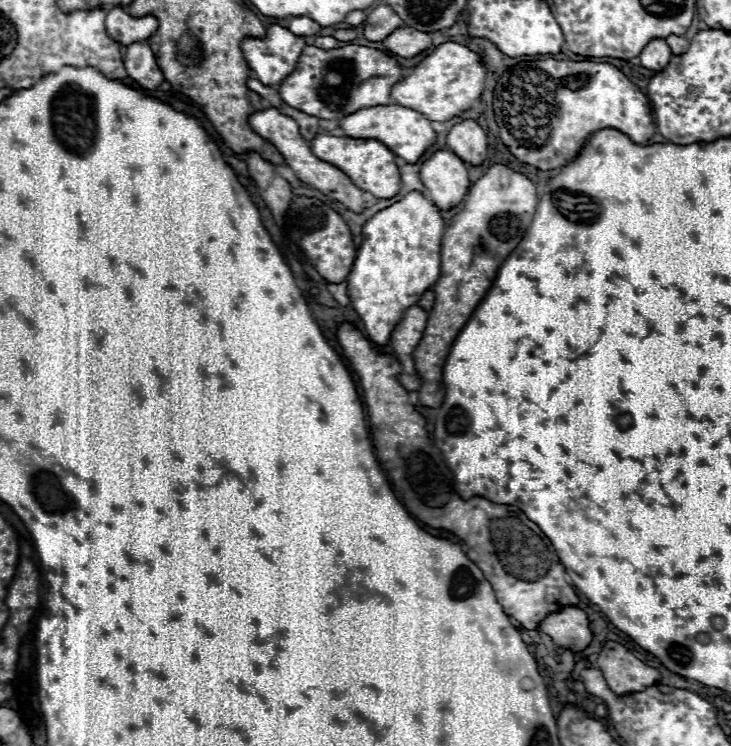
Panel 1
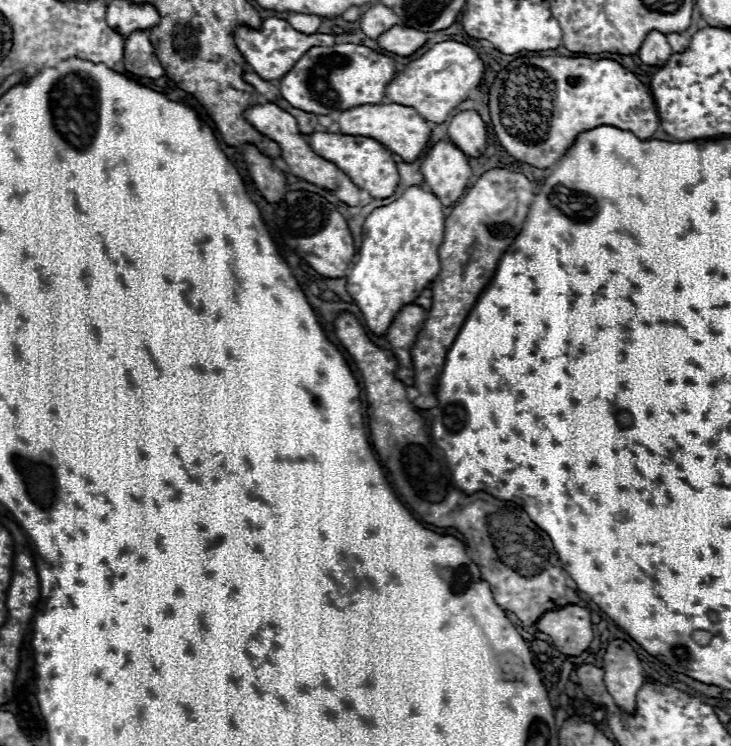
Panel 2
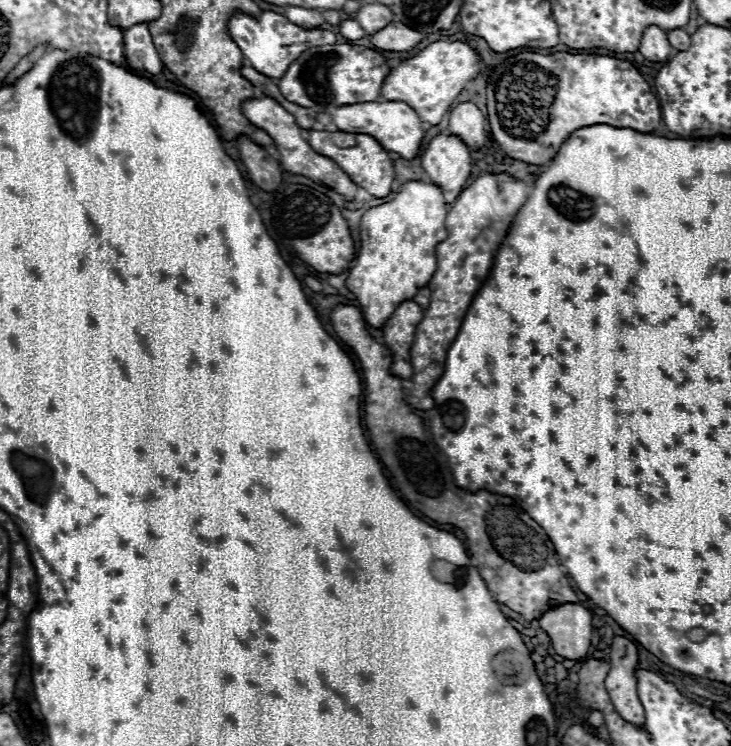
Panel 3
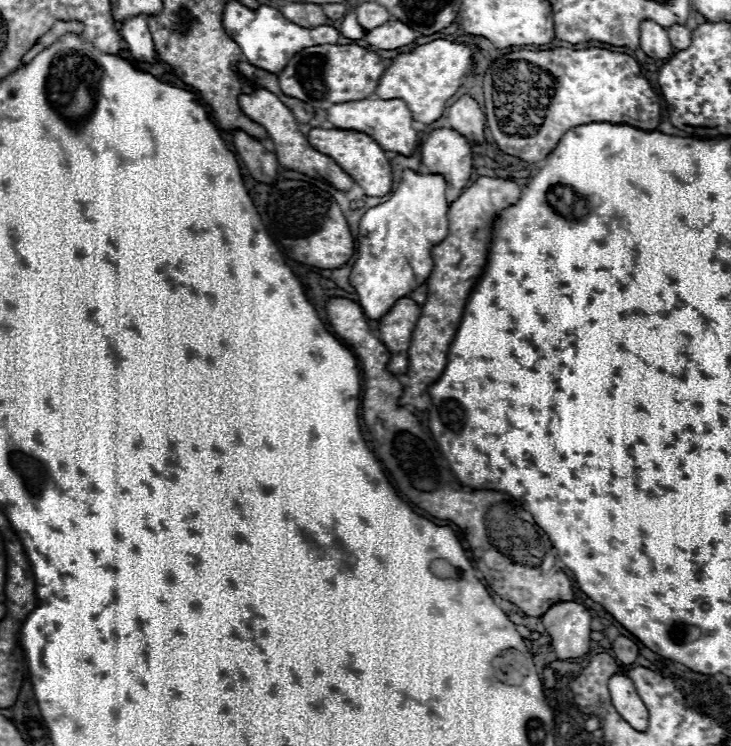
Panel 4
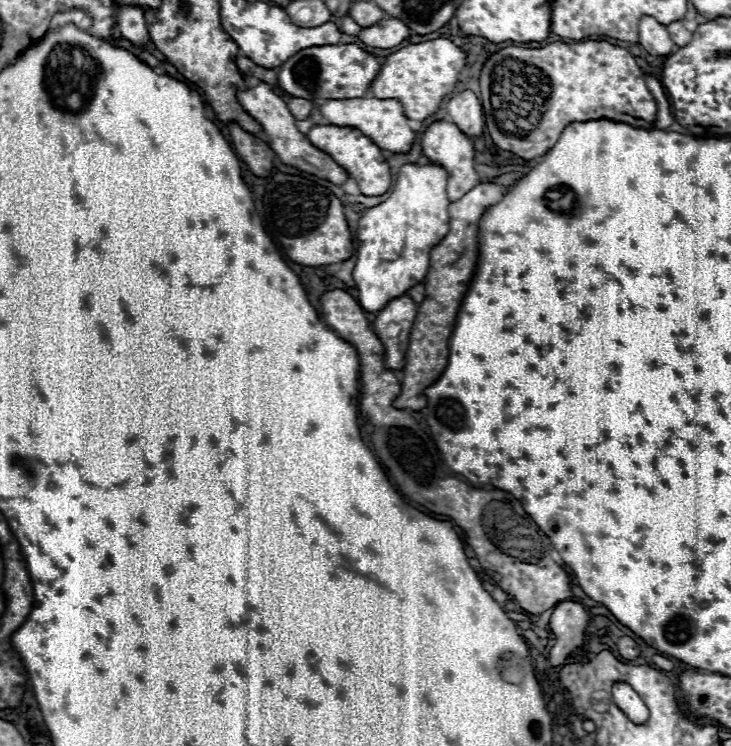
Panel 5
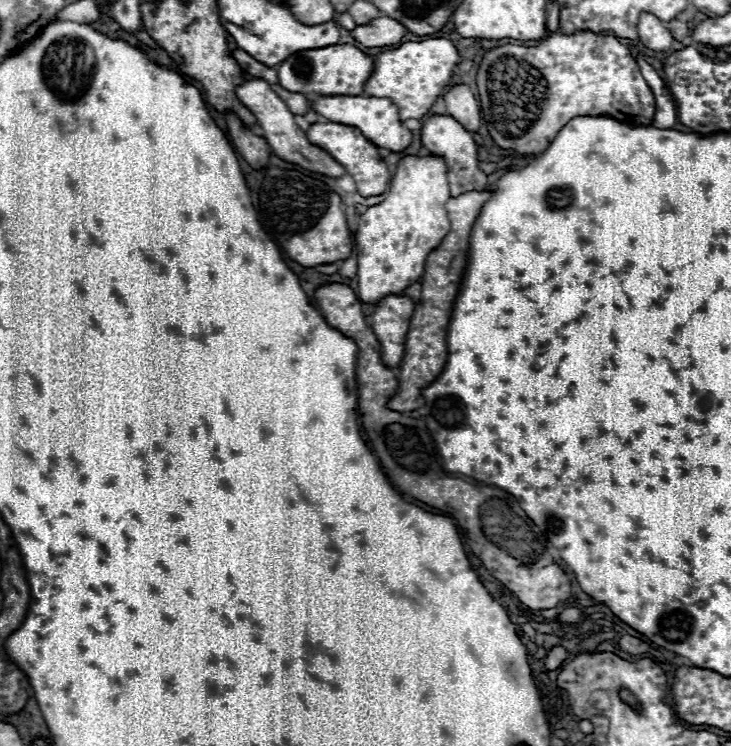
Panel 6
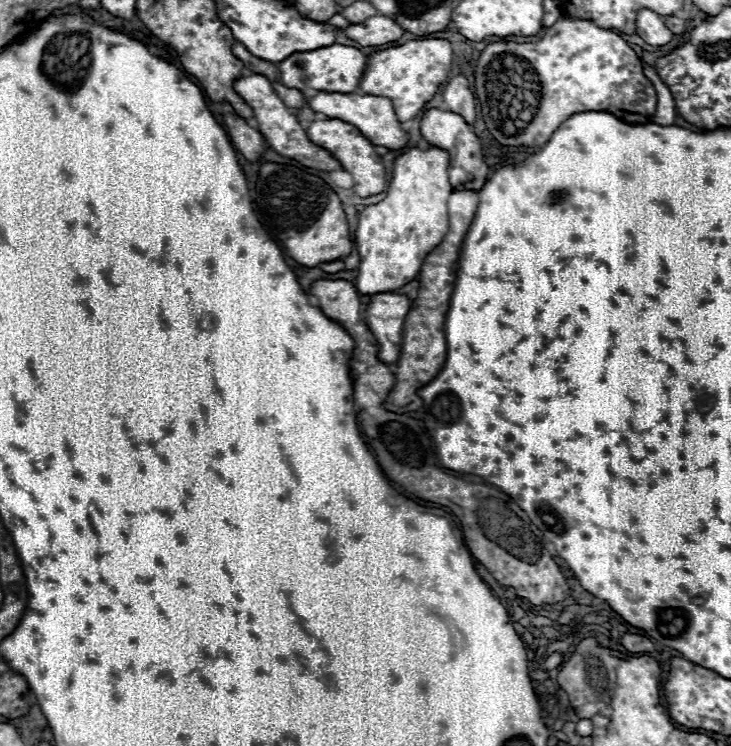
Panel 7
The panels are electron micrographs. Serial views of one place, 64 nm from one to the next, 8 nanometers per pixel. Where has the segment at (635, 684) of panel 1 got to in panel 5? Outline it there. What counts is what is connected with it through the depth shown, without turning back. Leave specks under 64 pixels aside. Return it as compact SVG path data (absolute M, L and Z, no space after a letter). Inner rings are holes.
M622 636L622 638L616 642L616 650L620 652L622 658L628 658L628 660L634 660L634 658L640 654L640 646L638 646L630 636ZM624 682L612 686L612 700L618 704L618 708L636 724L642 724L648 720L648 708L640 700L640 696Z

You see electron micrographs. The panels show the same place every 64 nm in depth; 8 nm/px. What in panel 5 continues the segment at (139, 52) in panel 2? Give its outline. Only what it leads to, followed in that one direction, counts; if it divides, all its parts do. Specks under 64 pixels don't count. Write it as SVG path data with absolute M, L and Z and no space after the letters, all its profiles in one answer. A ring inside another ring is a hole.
M120 6L116 14L116 26L120 34L134 44L144 44L148 40L144 10L138 6Z

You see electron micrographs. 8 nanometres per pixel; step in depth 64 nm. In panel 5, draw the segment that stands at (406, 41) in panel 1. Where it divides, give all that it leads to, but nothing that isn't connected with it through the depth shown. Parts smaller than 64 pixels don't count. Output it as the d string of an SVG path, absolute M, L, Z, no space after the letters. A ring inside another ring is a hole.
M384 18L382 22L376 22L374 26L362 28L358 38L366 46L392 48L392 46L398 46L402 40L406 40L410 34L412 34L410 28L404 22L400 22L398 18Z

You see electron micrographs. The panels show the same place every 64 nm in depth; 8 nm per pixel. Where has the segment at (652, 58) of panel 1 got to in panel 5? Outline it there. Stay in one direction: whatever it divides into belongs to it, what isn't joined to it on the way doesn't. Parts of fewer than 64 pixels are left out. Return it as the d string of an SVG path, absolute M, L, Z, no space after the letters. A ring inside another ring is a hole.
M642 16L638 24L640 32L640 44L648 54L654 56L668 56L674 50L674 42L666 30L664 24L660 24L652 16Z

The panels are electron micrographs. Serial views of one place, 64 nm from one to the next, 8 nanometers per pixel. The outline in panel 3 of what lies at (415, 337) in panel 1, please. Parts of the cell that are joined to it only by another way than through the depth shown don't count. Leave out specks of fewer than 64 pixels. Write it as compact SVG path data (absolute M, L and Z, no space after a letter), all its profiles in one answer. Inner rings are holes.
M404 300L402 304L398 304L394 314L386 320L386 324L382 328L386 344L410 348L410 344L414 342L416 326L422 320L422 316L424 316L424 310L416 302Z

